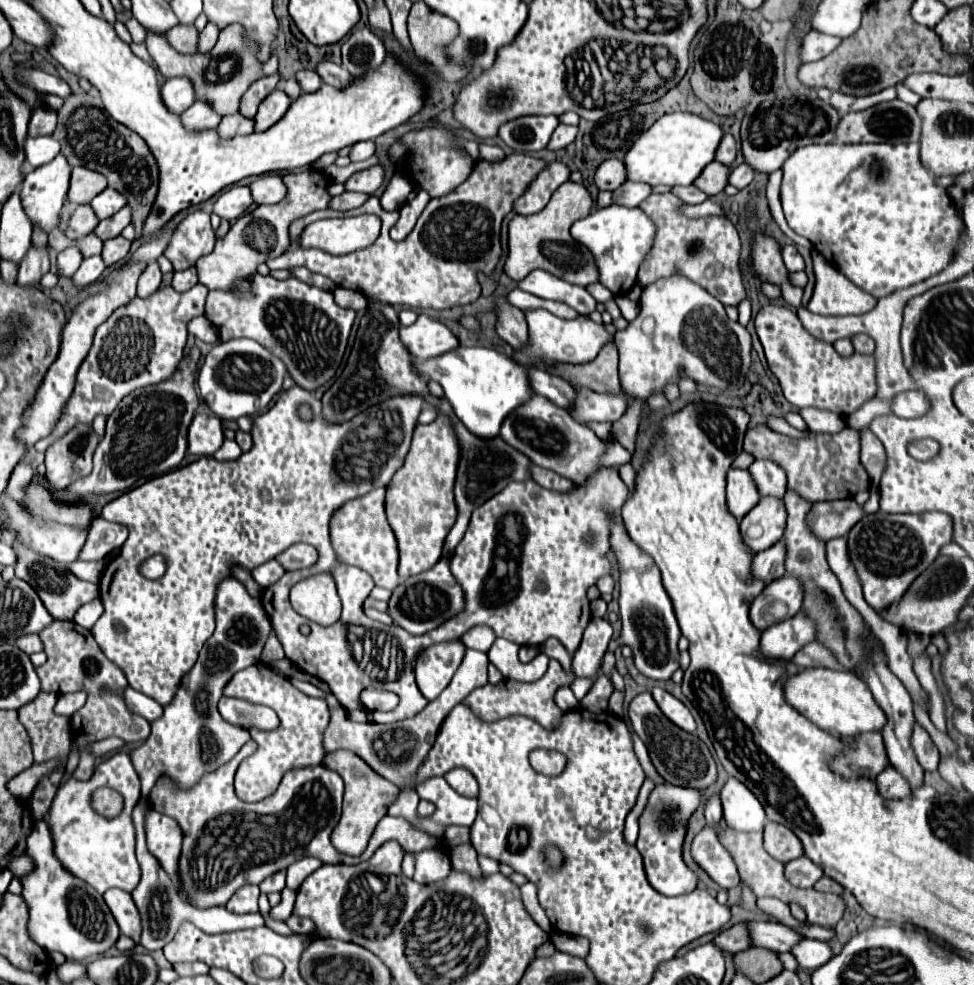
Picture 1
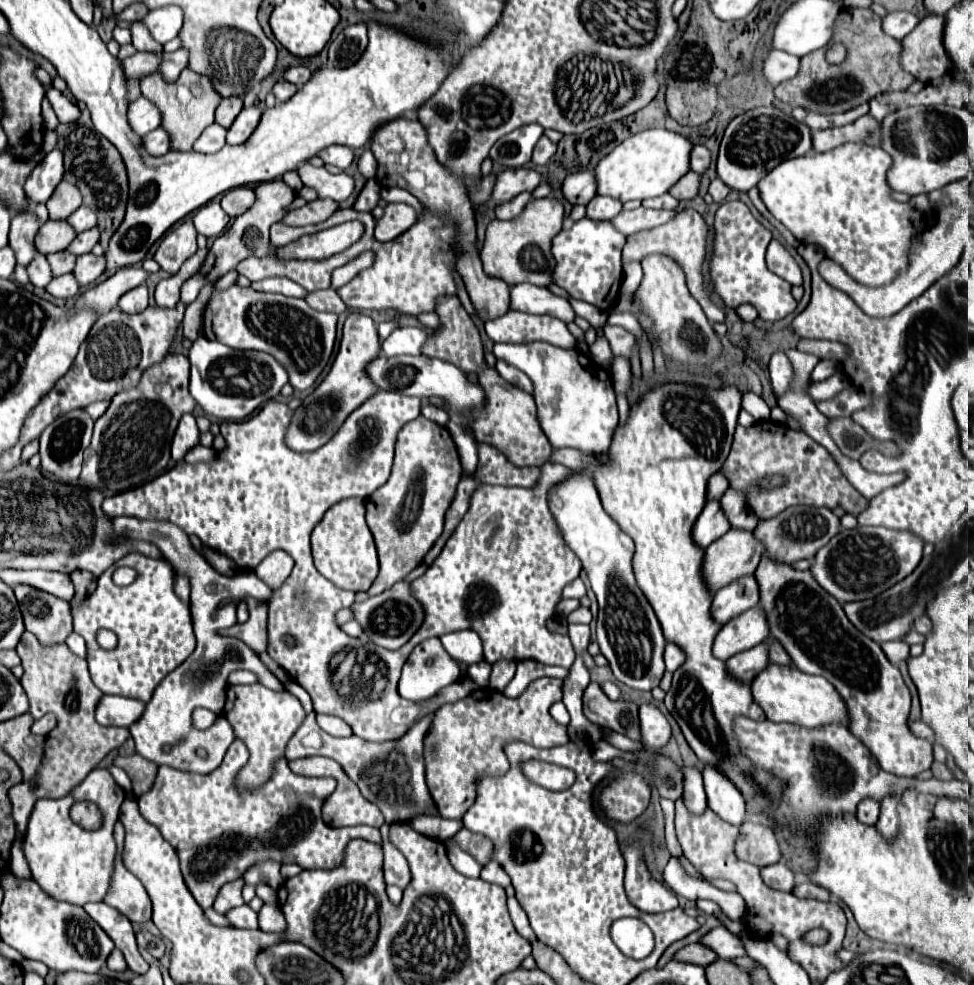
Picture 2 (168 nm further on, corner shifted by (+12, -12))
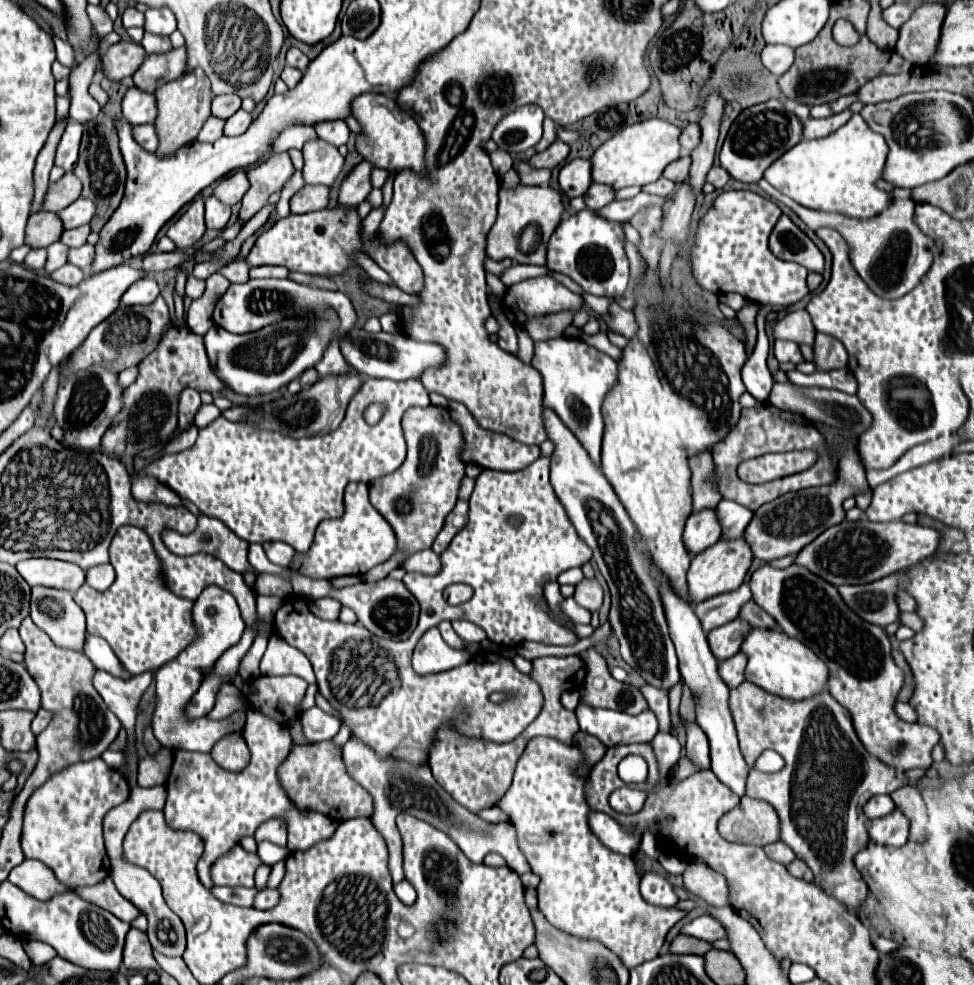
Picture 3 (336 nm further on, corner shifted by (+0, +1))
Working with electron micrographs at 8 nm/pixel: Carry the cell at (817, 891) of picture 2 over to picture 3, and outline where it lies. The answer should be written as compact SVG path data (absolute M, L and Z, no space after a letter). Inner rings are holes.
M795 860L795 864L789 864L787 870L789 870L795 878L801 878L801 880L813 882L813 872L807 868L807 864L801 864L801 860Z

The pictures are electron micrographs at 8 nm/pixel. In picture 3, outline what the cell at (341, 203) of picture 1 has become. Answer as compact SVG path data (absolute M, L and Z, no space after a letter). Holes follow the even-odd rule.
M303 186L291 198L291 212L293 214L307 214L315 210L323 210L329 204L329 188L327 186Z

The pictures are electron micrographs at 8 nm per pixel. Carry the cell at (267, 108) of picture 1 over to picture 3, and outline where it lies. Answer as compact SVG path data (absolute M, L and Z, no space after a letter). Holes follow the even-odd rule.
M241 108L227 120L225 134L227 136L239 136L239 134L243 134L249 128L251 122L253 122L253 112L247 112L247 110Z

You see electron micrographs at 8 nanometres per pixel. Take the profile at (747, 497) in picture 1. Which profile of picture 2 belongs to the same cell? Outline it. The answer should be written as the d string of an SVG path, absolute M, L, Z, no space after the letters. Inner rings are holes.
M709 501L703 507L699 521L695 521L695 529L691 529L691 533L695 537L695 545L705 549L713 541L717 541L721 535L725 535L729 529L731 525L719 507L719 501Z

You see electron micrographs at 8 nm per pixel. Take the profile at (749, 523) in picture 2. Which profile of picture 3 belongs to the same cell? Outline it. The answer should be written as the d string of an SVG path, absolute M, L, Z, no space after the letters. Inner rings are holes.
M721 500L715 510L719 512L719 518L723 520L723 538L743 536L747 524L753 518L753 510L737 504L735 500Z

